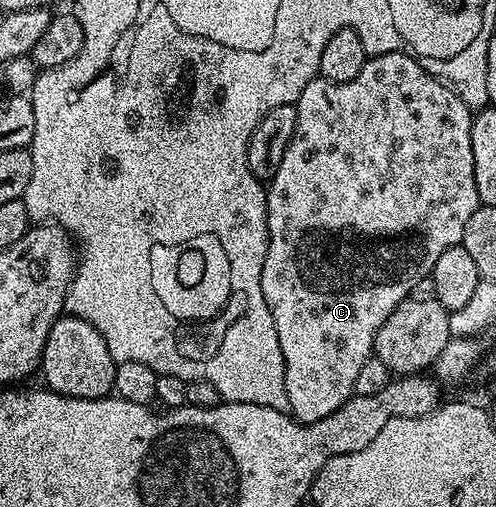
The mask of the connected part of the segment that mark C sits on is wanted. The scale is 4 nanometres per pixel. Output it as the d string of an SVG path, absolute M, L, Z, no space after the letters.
M384 53L378 57L369 57L366 60L363 71L359 71L359 75L355 75L355 79L351 79L347 83L331 83L324 79L318 79L307 83L307 87L303 87L303 95L299 95L296 101L297 122L295 123L295 135L291 135L291 143L287 143L287 151L283 151L283 163L279 163L279 171L275 171L273 180L268 182L267 192L265 194L265 202L267 203L267 227L269 228L269 246L267 247L267 255L263 259L263 275L261 276L261 286L263 287L263 299L267 299L267 307L271 311L271 319L275 319L275 331L279 335L279 347L283 351L283 363L285 364L285 386L287 387L287 399L289 400L289 409L292 416L296 417L302 425L310 425L334 413L342 403L348 401L354 396L354 387L358 378L359 371L363 365L367 363L369 358L373 357L373 340L379 331L379 327L383 327L383 323L387 323L387 315L391 315L391 311L395 311L395 307L399 307L401 301L406 300L414 292L413 289L417 285L417 281L421 281L430 276L435 267L435 259L439 259L439 255L443 255L443 251L447 251L447 247L455 247L462 244L464 239L464 227L471 215L475 214L479 202L477 192L475 191L475 163L471 155L471 127L473 126L473 113L463 103L463 99L459 99L459 95L454 89L449 88L445 82L432 77L423 67L419 67L419 63L414 57L408 57L406 53Z

